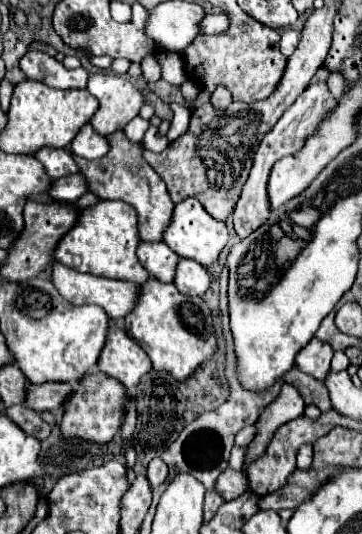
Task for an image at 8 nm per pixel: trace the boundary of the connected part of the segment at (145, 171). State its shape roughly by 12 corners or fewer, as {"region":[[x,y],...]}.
{"region":[[124,132],[82,162],[92,194],[136,208],[144,242],[160,242],[174,202]]}

